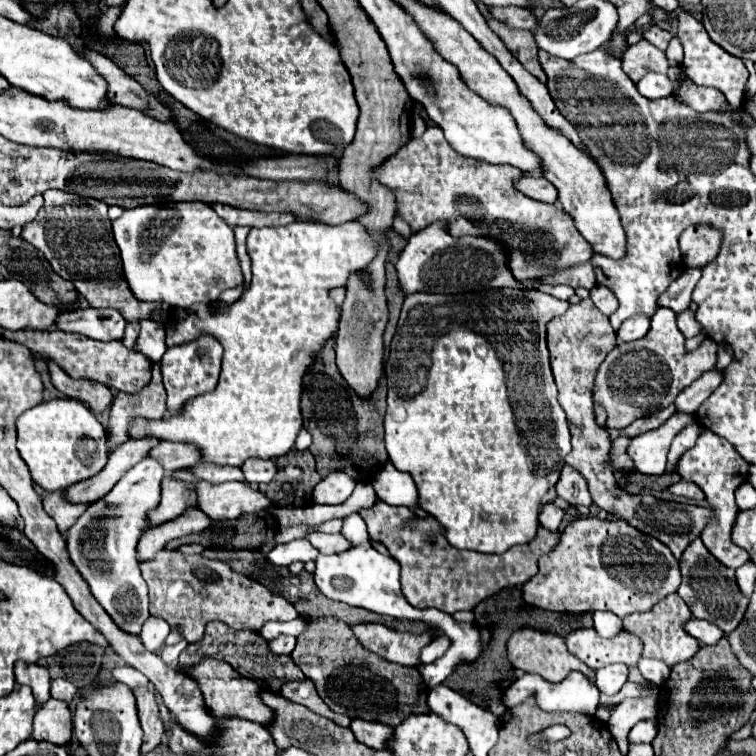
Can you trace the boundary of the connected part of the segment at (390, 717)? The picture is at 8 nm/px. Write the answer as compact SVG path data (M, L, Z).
M318 618L308 622L306 630L298 636L292 660L304 676L314 682L320 698L334 712L346 714L348 718L372 720L394 728L410 714L430 712L426 704L428 686L424 684L418 668L400 666L362 650L350 626L338 618Z

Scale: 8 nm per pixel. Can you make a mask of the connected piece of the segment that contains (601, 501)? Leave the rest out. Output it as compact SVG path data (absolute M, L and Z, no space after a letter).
M590 300L580 302L580 306L570 306L564 316L558 316L552 322L548 322L546 344L550 350L552 374L560 392L558 402L566 412L572 434L572 452L566 456L566 462L588 480L594 504L598 504L606 512L622 516L644 534L660 538L660 542L664 542L672 550L672 554L680 558L686 546L702 534L704 526L710 524L712 510L680 502L666 502L648 494L630 496L616 486L614 474L612 470L608 470L610 436L608 430L596 422L592 412L592 388L596 372L604 362L606 354L616 346L616 332L612 330L608 316L604 316Z

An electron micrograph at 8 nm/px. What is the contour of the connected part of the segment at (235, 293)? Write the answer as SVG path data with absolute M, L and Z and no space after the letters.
M243 282L240 286L236 288L228 289L219 296L218 301L223 301L228 304L232 304L242 296L244 288L245 283Z

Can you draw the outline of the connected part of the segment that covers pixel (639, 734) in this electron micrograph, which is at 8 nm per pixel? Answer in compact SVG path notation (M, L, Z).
M642 720L632 728L628 735L630 742L652 742L658 732L656 720Z

